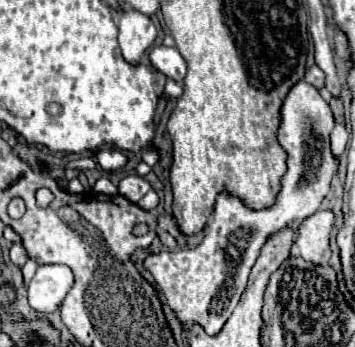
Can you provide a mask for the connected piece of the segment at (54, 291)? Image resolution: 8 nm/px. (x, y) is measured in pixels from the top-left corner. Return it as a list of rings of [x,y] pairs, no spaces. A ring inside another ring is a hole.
[[[39,266],[29,284],[29,304],[39,314],[55,312],[73,286],[73,272],[67,266]]]

